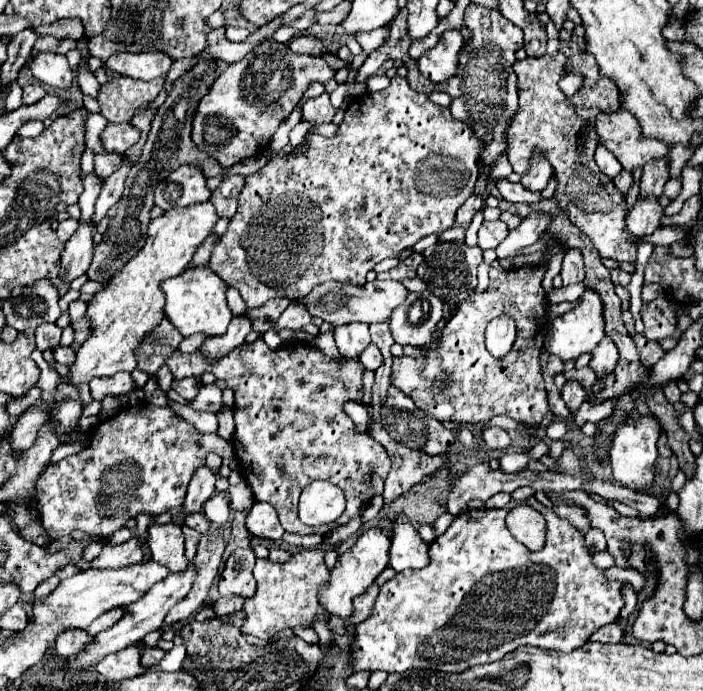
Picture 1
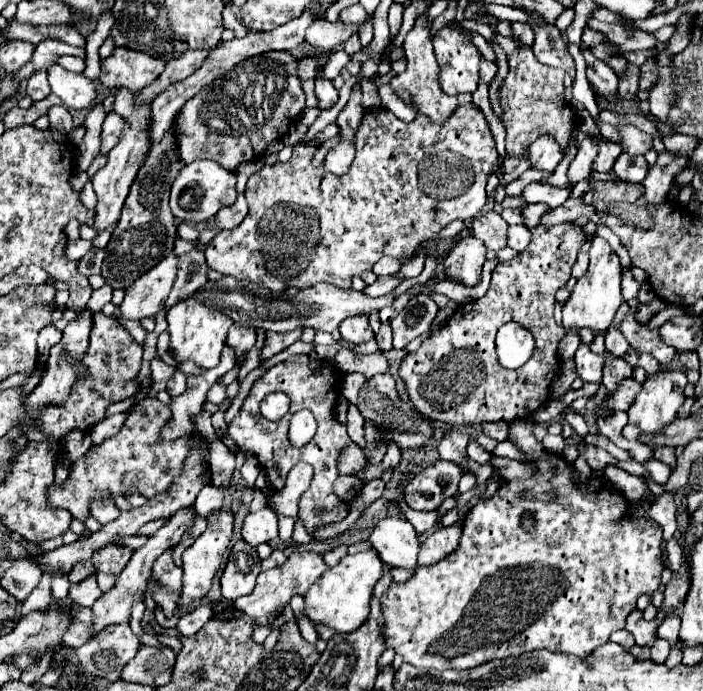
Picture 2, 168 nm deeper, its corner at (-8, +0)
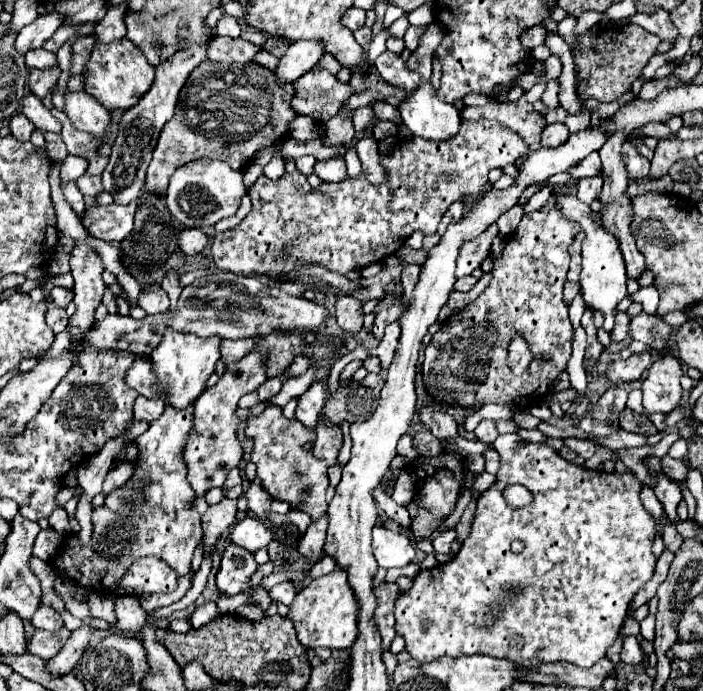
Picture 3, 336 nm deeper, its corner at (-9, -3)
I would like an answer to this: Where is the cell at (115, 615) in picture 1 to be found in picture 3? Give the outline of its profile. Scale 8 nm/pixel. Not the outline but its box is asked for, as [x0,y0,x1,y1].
[28,630,70,660]

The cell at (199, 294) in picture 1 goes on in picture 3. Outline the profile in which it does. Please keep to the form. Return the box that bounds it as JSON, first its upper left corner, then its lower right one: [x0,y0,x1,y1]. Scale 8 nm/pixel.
[152,328,220,408]

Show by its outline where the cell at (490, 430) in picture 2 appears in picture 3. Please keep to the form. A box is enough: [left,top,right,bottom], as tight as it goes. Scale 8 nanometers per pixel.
[474,420,500,444]

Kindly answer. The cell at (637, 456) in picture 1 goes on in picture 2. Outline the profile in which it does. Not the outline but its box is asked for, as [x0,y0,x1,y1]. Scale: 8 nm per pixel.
[623,369,687,441]

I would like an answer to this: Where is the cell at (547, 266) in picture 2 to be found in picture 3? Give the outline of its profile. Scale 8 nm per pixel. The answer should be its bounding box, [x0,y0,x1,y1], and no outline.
[424,194,582,410]

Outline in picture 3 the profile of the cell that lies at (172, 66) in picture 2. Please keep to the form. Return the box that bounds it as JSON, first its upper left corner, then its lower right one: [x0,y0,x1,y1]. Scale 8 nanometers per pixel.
[206,36,262,64]

